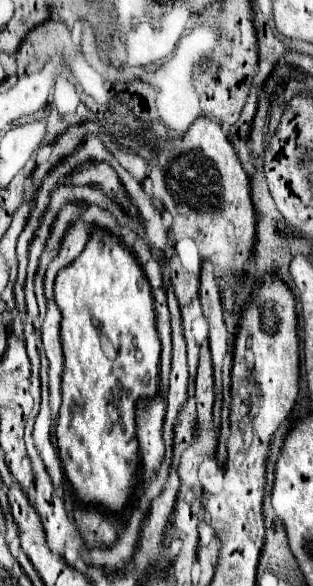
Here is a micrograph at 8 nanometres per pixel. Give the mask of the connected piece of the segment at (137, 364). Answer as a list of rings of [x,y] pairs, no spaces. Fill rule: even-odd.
[[[94,230],[90,234],[90,240],[86,244],[86,248],[82,250],[82,254],[78,256],[78,260],[74,260],[74,264],[70,264],[70,268],[64,268],[58,274],[56,280],[56,300],[58,306],[62,308],[62,346],[64,346],[64,372],[62,372],[62,406],[60,406],[60,414],[58,414],[58,422],[56,422],[56,446],[60,452],[60,460],[62,460],[62,468],[64,474],[68,478],[68,482],[72,484],[76,498],[86,504],[86,506],[96,506],[102,508],[106,512],[122,512],[130,500],[130,494],[136,486],[136,468],[140,464],[140,456],[138,456],[138,440],[136,440],[136,422],[134,422],[134,408],[136,404],[148,402],[150,398],[154,398],[158,394],[158,362],[160,362],[160,340],[156,334],[156,316],[154,316],[154,308],[152,308],[152,292],[150,292],[150,284],[142,272],[142,268],[138,268],[138,262],[134,260],[132,252],[122,248],[122,244],[118,244],[118,240],[114,240],[114,236],[108,236],[108,232],[102,230]],[[104,330],[108,330],[108,338],[116,350],[114,358],[108,358],[102,350],[102,334]]]

